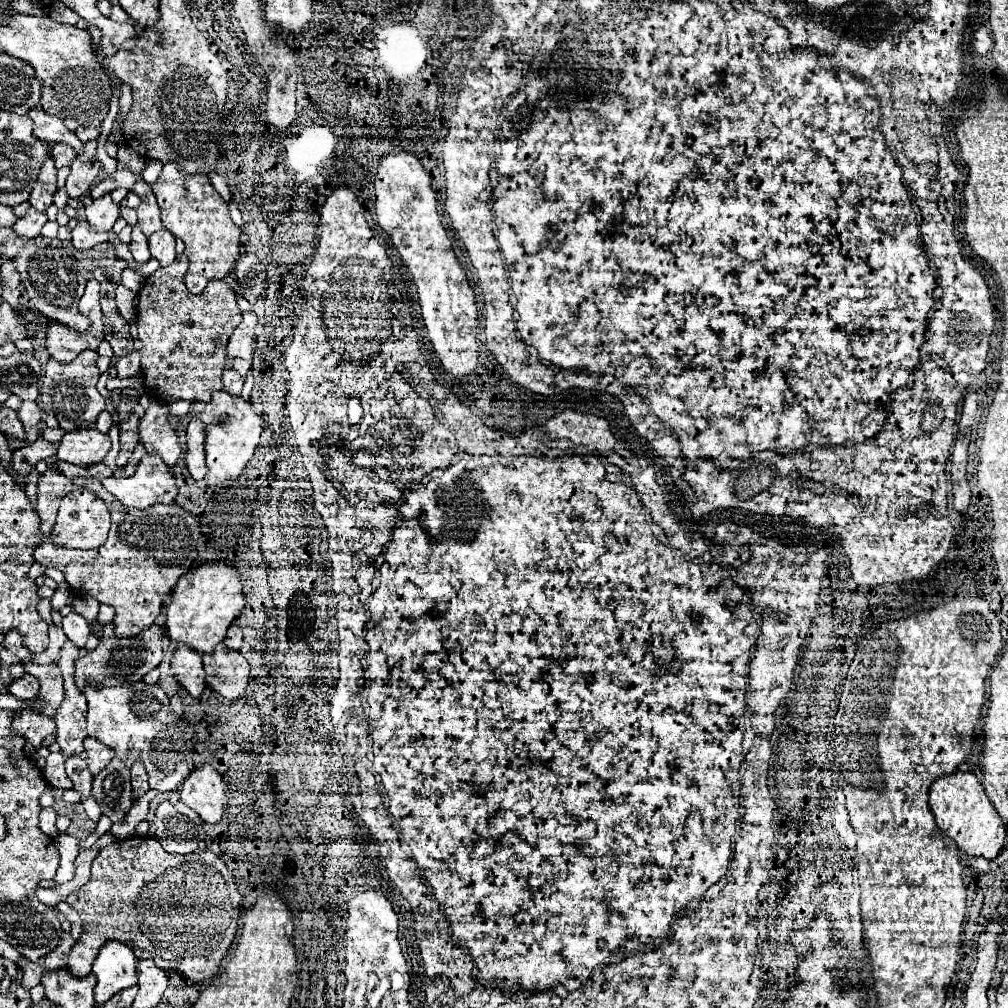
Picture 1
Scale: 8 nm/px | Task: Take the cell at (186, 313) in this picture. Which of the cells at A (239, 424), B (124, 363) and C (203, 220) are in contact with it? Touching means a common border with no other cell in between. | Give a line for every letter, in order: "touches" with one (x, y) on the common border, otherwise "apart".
A: touches (213, 394)
B: touches (139, 362)
C: touches (186, 273)

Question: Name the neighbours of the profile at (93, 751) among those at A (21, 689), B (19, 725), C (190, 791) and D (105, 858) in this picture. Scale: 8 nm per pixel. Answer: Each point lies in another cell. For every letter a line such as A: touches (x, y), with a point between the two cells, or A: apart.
A: apart
B: apart
C: apart
D: apart

